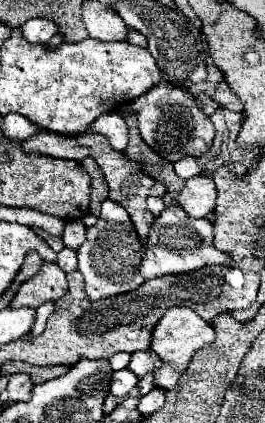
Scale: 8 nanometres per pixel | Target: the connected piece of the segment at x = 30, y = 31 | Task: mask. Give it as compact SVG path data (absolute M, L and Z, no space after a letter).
M32 18L22 26L22 32L28 42L46 44L58 32L58 26L48 18Z

